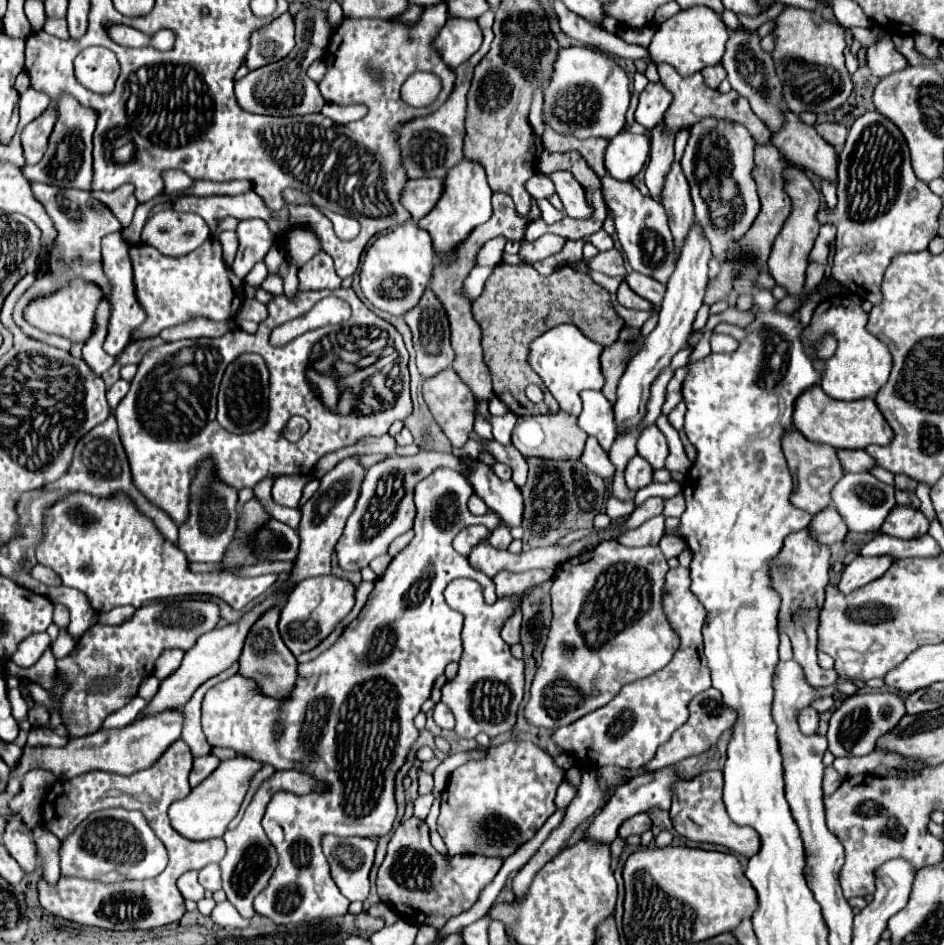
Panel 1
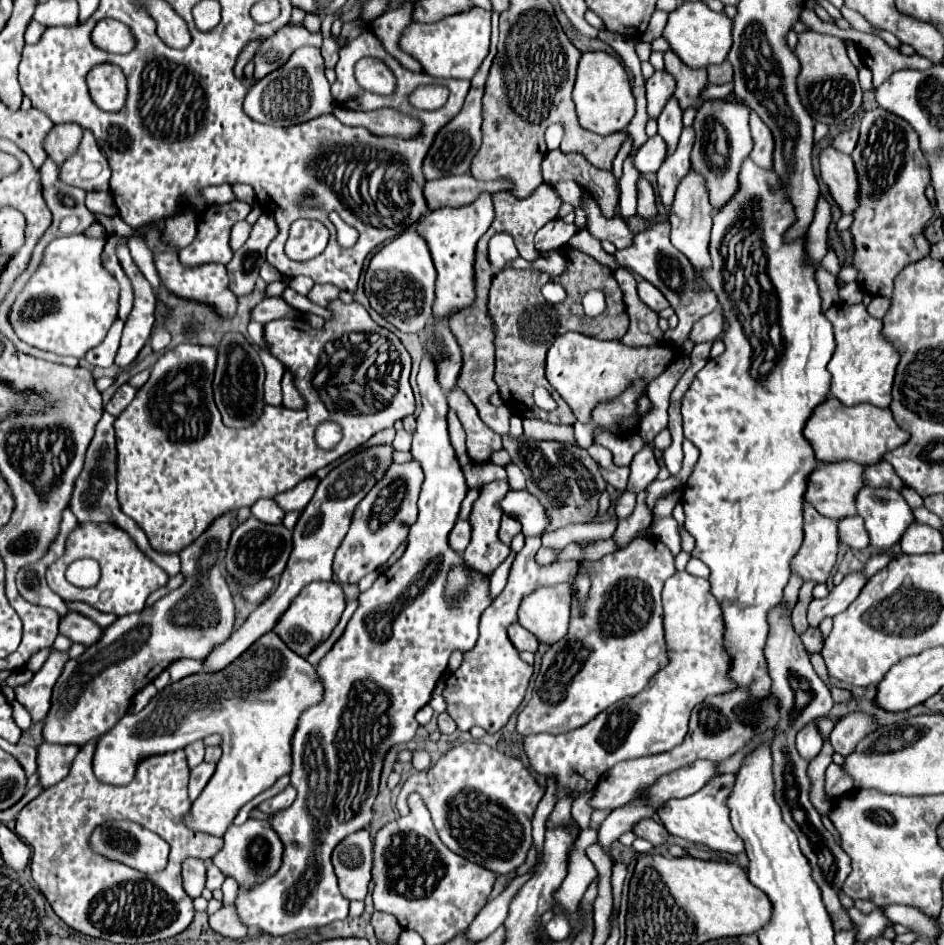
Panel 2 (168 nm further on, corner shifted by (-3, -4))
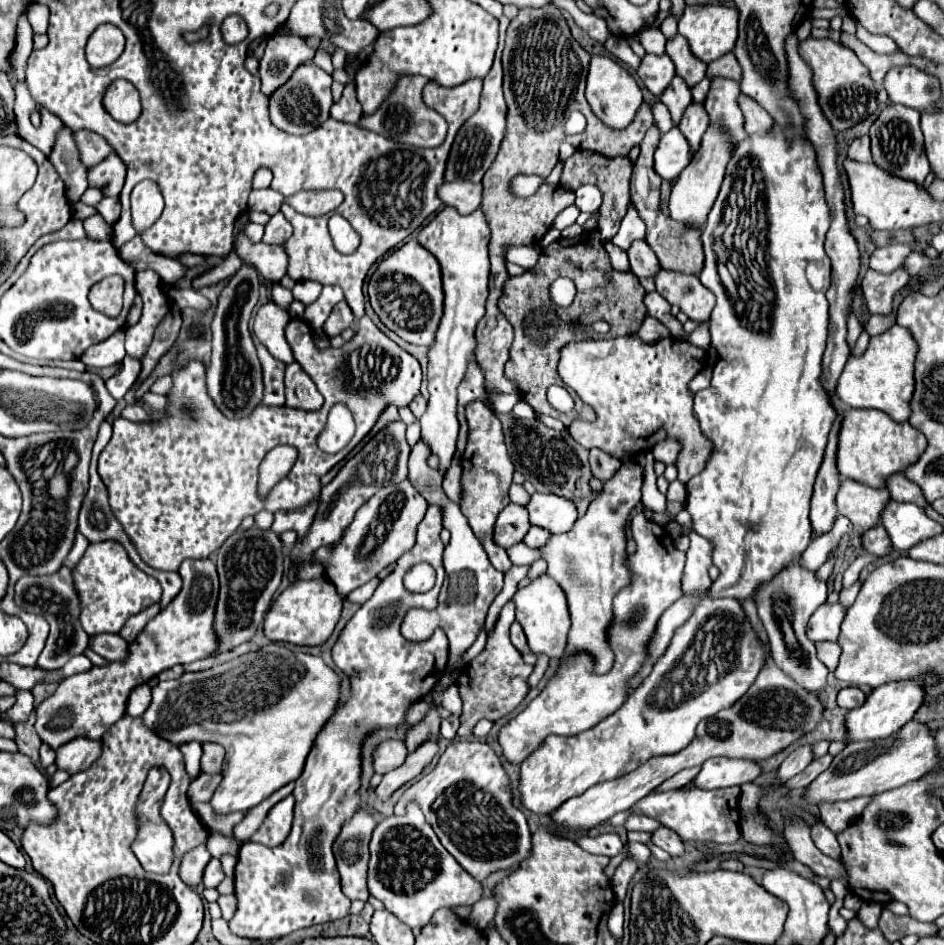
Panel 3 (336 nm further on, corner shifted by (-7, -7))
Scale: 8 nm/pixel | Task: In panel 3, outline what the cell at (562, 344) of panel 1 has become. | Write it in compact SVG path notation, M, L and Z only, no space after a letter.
M624 336L614 340L582 340L568 342L560 350L558 376L560 380L572 388L584 404L592 406L596 412L596 420L592 424L572 424L570 436L584 448L600 448L614 458L620 458L624 452L640 452L650 450L658 440L674 436L682 440L682 452L676 460L678 478L688 482L694 474L702 472L706 458L710 456L710 442L702 438L698 430L698 420L692 412L692 394L688 392L688 382L696 376L696 372L704 366L706 352L688 344L686 340L664 338L654 344L644 344L638 336Z

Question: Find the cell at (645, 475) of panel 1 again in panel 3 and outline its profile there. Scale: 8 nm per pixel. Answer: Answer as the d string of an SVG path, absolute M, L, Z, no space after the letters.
M590 450L590 466L594 470L594 476L600 478L602 482L610 480L622 466L622 462L604 450Z

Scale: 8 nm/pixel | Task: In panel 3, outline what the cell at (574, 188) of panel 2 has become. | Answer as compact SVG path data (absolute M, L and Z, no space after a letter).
M590 184L580 186L578 190L574 190L574 194L576 194L576 202L574 202L574 204L578 206L580 212L594 214L594 212L600 208L600 204L602 204L602 194L600 194L600 190L594 188L594 186L590 186Z

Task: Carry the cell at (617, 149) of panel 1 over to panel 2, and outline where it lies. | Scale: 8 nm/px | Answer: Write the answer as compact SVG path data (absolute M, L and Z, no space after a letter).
M660 135L650 137L634 157L634 165L640 173L656 173L666 159L666 141Z

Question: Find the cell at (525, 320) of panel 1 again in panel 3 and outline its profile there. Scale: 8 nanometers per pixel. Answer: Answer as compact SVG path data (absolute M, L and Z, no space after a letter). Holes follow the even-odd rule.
M584 232L574 238L574 242L558 240L546 254L540 256L538 264L532 270L526 270L522 276L512 276L506 280L502 296L498 300L500 312L514 328L514 342L510 346L510 358L506 362L504 376L518 386L520 398L534 408L536 414L546 414L570 426L572 420L594 420L594 410L586 406L576 394L572 394L576 406L568 414L556 412L548 400L546 390L550 384L562 384L556 372L558 352L566 342L572 340L592 340L604 338L592 330L594 320L604 320L610 324L610 332L606 338L618 336L634 336L646 316L646 306L642 302L644 288L640 286L638 278L632 272L616 272L610 266L608 252L598 238L598 232ZM558 276L568 276L574 280L578 294L568 308L556 308L556 304L548 298L548 286Z

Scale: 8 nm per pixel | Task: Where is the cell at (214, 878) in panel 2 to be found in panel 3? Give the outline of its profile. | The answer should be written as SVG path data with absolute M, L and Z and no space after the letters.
M212 858L204 870L204 886L206 888L216 888L224 880L224 872L220 868L220 860Z

